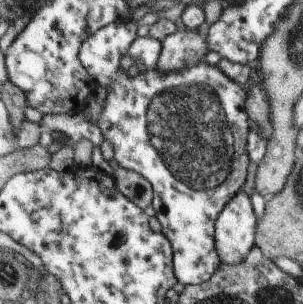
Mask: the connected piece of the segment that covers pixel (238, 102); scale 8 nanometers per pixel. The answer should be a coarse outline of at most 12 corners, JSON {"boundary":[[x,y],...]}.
{"boundary":[[133,21],[82,46],[96,123],[152,206],[185,287],[221,264],[245,180],[247,93],[205,60],[121,69]]}

